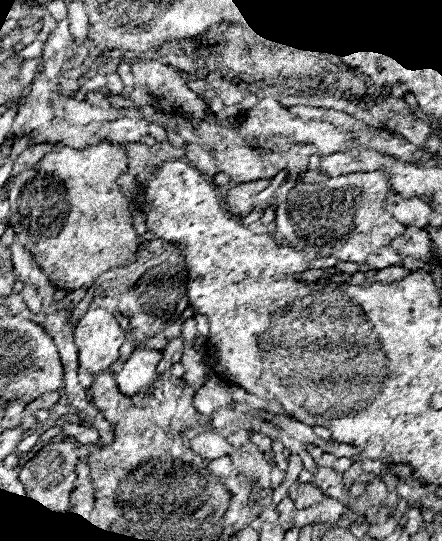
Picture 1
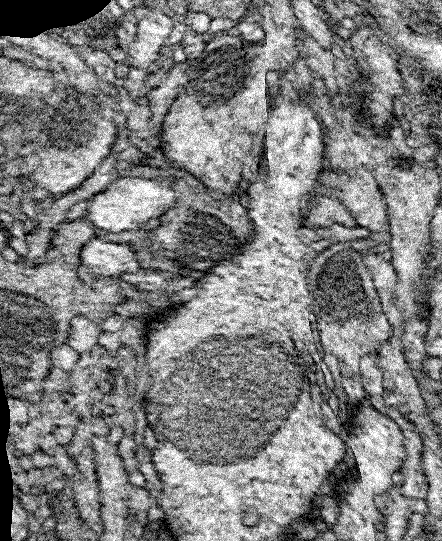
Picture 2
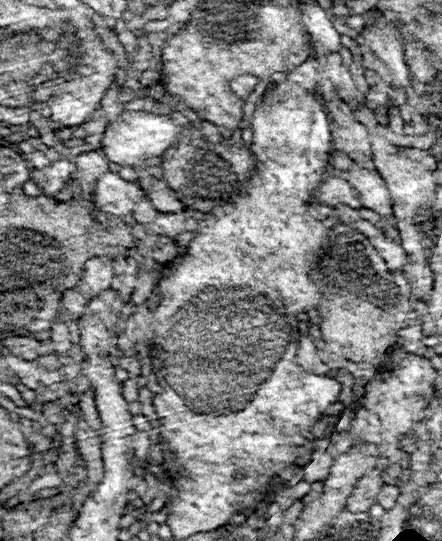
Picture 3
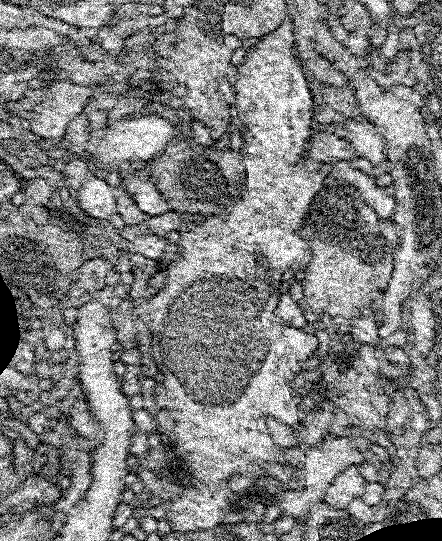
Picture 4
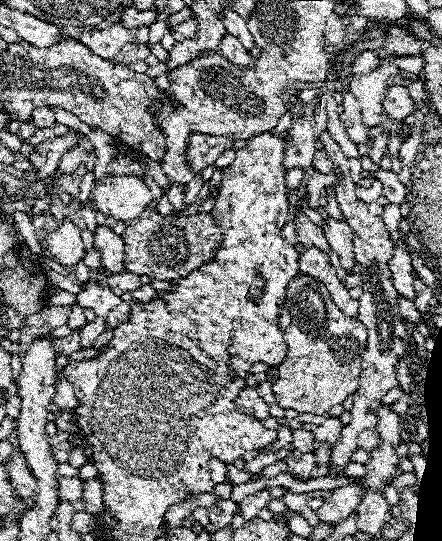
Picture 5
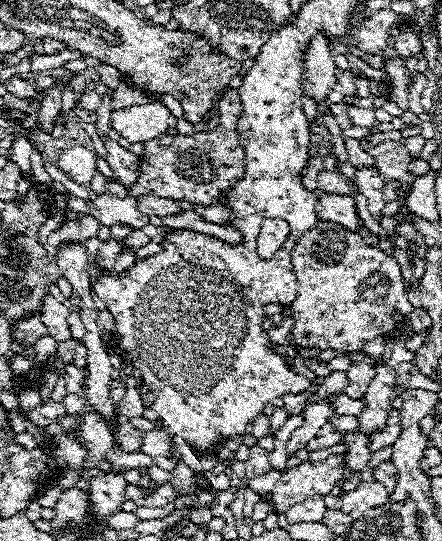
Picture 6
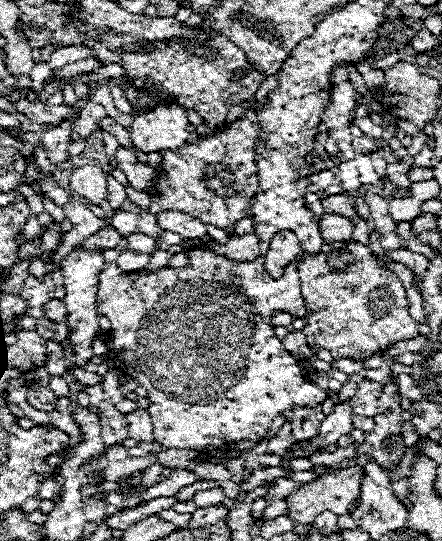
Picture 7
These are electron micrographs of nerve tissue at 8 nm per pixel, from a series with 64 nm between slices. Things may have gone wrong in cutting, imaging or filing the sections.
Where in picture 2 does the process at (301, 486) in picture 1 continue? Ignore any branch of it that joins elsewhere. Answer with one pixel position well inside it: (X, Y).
(87, 467)

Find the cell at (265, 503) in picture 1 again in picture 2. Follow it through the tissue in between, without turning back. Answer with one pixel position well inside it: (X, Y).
(89, 374)

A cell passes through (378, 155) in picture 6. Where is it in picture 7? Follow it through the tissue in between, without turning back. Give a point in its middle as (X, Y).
(398, 174)

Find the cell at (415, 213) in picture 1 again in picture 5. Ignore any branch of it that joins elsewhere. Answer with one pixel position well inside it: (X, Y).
(329, 432)

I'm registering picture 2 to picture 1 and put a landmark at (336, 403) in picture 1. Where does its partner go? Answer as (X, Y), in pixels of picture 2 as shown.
(189, 433)

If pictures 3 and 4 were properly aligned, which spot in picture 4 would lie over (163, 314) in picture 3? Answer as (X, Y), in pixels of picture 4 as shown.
(160, 304)

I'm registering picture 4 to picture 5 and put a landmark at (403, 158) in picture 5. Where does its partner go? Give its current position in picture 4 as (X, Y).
(420, 34)

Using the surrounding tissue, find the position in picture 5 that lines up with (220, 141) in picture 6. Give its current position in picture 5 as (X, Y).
(200, 224)

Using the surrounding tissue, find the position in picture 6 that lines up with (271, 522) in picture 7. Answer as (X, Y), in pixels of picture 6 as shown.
(265, 508)

